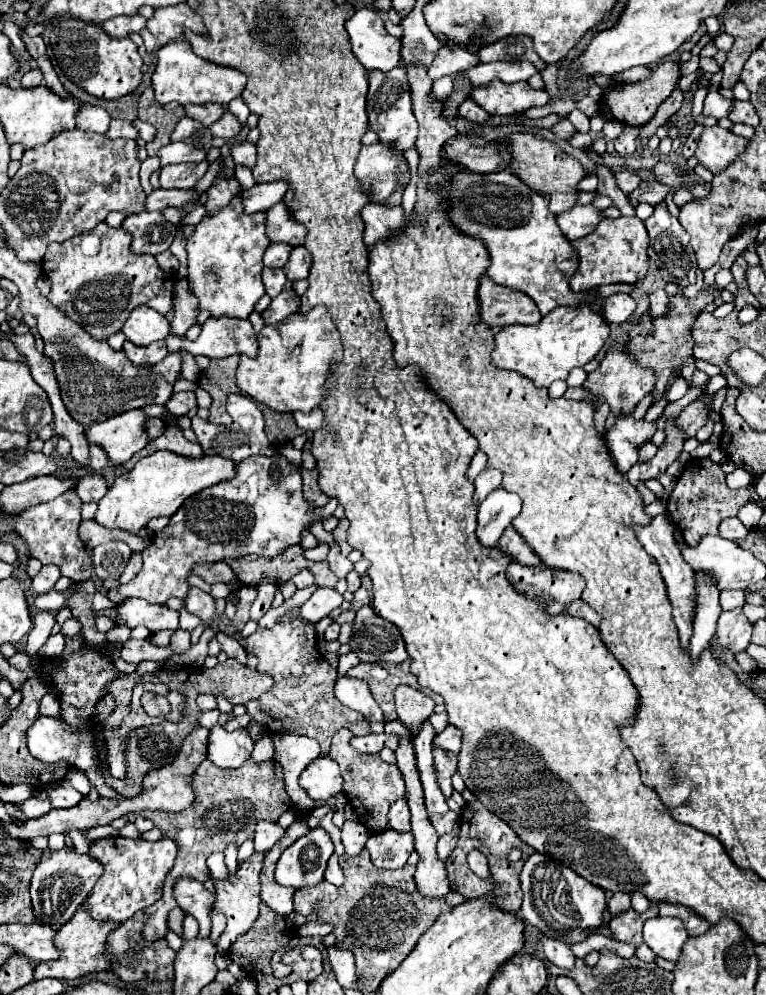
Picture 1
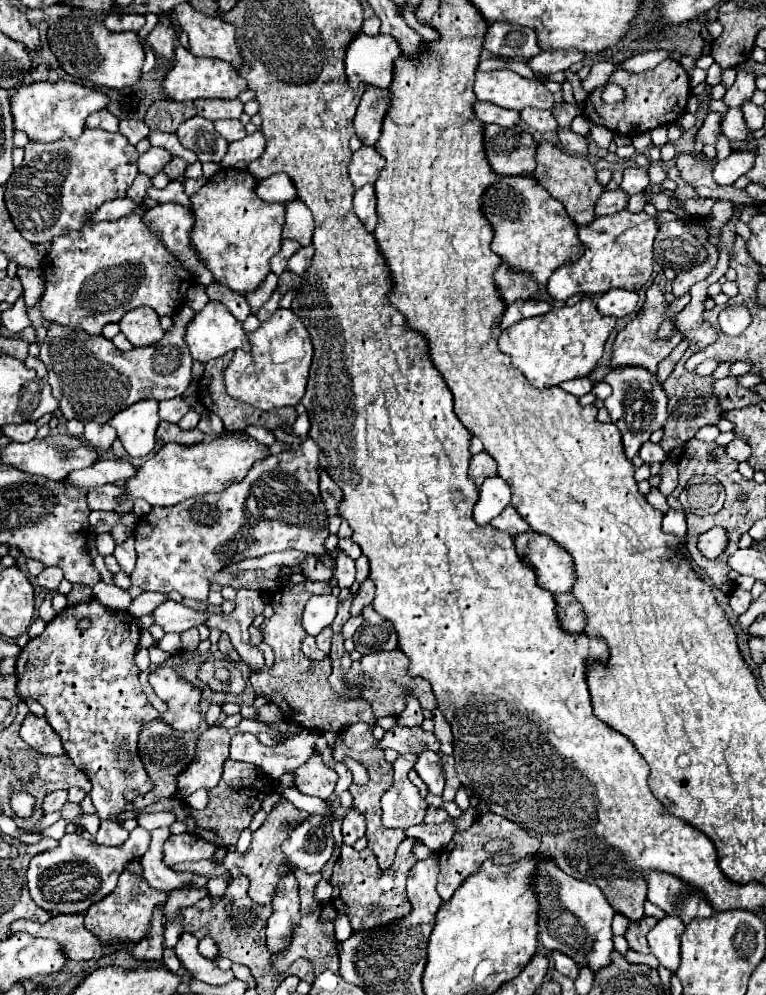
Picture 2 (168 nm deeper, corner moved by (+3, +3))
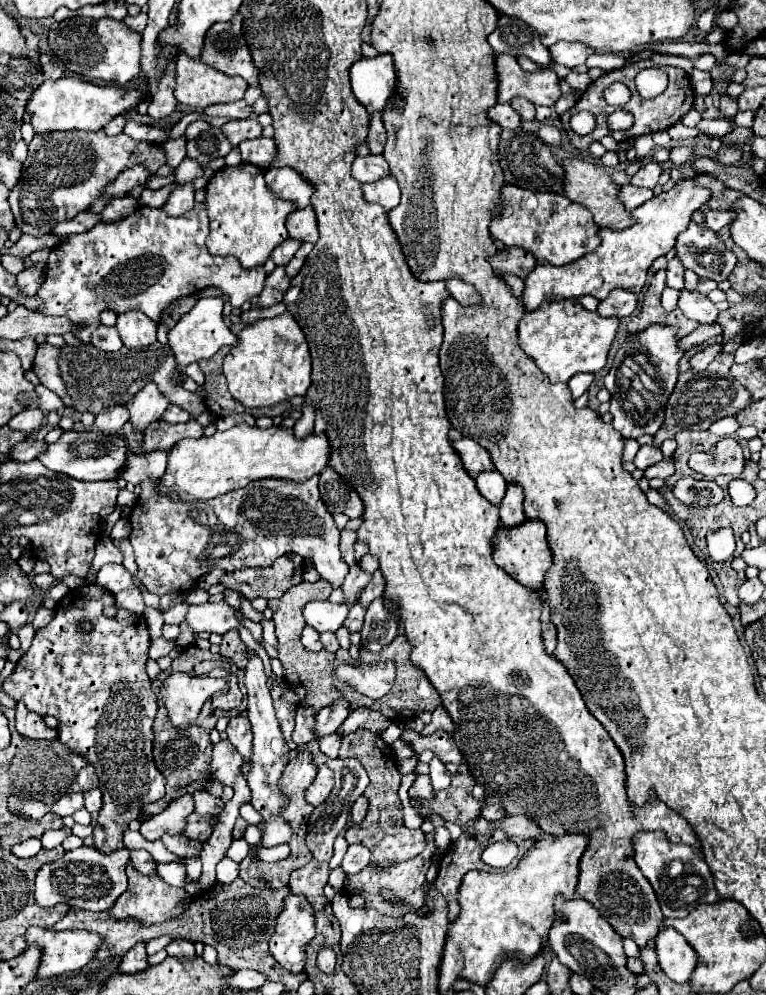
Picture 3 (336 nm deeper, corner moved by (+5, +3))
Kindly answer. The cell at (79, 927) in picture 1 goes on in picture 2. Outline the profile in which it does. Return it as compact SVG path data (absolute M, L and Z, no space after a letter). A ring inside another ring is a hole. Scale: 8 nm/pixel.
M122 872L116 888L84 912L84 926L94 936L98 936L98 940L106 946L130 944L130 942L136 944L140 940L140 936L144 936L144 932L148 930L148 920L152 918L152 908L156 904L164 904L166 898L168 898L168 894L156 892L154 888L148 886L148 882L144 878L128 876L128 872Z

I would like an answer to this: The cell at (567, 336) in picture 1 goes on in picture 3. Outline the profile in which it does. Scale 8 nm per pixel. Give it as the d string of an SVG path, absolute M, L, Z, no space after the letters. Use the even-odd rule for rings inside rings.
M578 300L544 302L534 312L526 312L518 324L520 346L534 358L538 368L556 384L568 382L578 372L600 372L606 366L608 350L618 330L618 318L602 318L578 304Z

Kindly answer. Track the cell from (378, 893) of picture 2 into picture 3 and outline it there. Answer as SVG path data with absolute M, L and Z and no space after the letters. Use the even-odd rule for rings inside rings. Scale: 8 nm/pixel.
M434 832L428 834L428 846L422 854L418 854L416 858L412 860L406 860L406 862L396 862L396 864L390 864L388 868L376 868L376 866L366 866L362 872L354 874L354 876L346 876L346 892L348 894L360 894L366 898L366 906L370 908L376 908L378 912L390 912L390 916L400 916L400 914L406 914L402 912L402 908L394 908L394 904L390 904L390 900L382 900L382 894L380 894L380 888L390 888L394 890L394 894L400 898L400 900L406 900L408 904L414 904L414 908L422 908L424 902L426 902L426 892L424 892L424 884L426 884L426 872L432 864L432 854L434 854L436 846L434 846Z

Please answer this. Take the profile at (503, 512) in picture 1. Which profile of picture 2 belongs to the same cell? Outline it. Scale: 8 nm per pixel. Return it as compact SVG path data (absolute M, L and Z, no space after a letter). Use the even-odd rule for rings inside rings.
M492 476L484 480L484 484L480 486L480 496L474 504L476 524L486 526L492 518L502 514L504 508L510 506L510 498L512 498L510 488L508 484L504 484L504 480L500 480L500 476Z

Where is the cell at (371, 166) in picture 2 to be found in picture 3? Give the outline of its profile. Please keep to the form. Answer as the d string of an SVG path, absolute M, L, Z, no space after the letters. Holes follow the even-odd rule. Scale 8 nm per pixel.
M368 154L368 156L358 156L352 164L352 176L364 184L364 182L372 182L372 180L380 180L382 176L388 176L388 164L384 160L384 156L374 156L374 154Z

